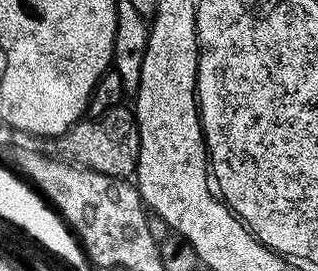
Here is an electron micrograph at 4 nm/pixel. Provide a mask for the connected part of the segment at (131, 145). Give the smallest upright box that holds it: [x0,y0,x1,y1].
[54,105,139,177]

